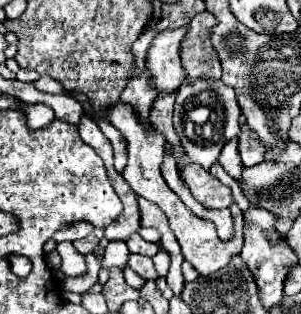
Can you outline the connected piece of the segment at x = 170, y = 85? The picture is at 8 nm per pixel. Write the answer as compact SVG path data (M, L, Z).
M187 25L179 27L177 31L165 29L155 37L151 49L147 51L145 67L151 71L159 93L179 89L181 81L185 79L183 63L179 59L179 43L183 41L185 33L187 33Z

